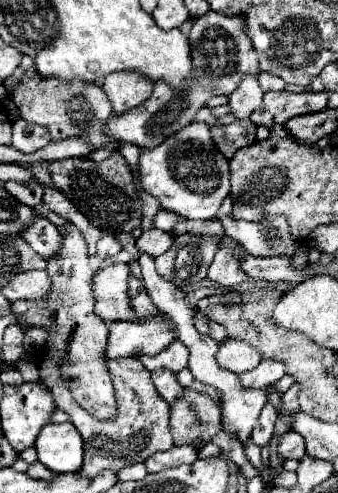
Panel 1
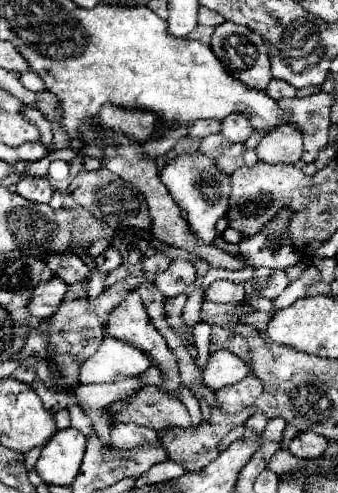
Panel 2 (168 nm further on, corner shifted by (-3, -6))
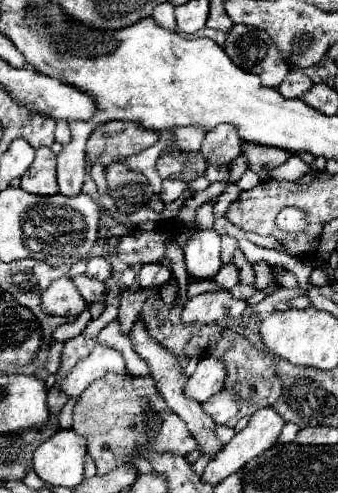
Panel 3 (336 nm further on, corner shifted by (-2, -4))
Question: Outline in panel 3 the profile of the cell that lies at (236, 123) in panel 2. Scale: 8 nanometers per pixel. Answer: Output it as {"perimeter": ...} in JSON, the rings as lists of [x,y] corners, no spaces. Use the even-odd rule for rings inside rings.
{"perimeter":[[[221,124],[205,136],[199,152],[207,164],[229,166],[241,154],[241,138],[233,126]]]}

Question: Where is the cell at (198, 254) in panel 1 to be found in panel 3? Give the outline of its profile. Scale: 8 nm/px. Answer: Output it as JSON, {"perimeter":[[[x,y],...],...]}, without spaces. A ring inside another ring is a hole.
{"perimeter":[[[175,280],[167,282],[165,286],[161,286],[159,294],[161,294],[161,300],[163,300],[165,304],[173,304],[175,298],[177,298],[177,282],[175,282]]]}

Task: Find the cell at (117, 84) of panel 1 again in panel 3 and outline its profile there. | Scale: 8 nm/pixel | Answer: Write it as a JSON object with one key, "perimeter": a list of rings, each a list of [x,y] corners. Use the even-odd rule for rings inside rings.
{"perimeter":[[[105,122],[95,128],[85,146],[87,162],[107,168],[117,160],[141,154],[157,140],[155,130],[143,130],[137,122]]]}

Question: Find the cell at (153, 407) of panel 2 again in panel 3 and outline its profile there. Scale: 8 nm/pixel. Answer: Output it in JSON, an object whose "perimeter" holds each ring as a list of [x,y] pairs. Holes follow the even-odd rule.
{"perimeter":[[[107,374],[105,378],[93,382],[77,398],[73,430],[87,440],[87,450],[95,460],[99,476],[119,466],[135,468],[131,456],[141,456],[139,452],[143,448],[179,456],[197,450],[195,438],[189,434],[185,422],[181,422],[181,418],[169,410],[151,376],[137,378],[131,374]]]}

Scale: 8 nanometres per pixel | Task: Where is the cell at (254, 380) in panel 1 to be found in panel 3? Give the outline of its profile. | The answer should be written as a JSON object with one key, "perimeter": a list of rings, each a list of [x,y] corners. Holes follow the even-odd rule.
{"perimeter":[[[223,390],[219,394],[215,394],[213,398],[209,398],[207,402],[203,402],[203,410],[205,414],[209,414],[217,424],[227,424],[239,410],[237,406],[237,396],[231,394],[229,390]]]}

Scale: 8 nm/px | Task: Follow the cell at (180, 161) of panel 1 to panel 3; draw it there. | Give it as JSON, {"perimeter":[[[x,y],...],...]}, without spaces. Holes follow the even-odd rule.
{"perimeter":[[[193,228],[193,236],[187,238],[187,244],[183,246],[185,254],[185,268],[189,278],[193,280],[213,280],[221,268],[221,236],[215,230],[205,230],[205,228]]]}

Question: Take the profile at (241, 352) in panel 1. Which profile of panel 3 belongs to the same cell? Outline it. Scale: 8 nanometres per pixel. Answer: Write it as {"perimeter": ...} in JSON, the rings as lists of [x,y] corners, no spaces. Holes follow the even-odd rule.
{"perimeter":[[[201,358],[197,370],[187,380],[183,394],[195,402],[205,402],[213,394],[221,392],[225,376],[227,376],[225,364],[219,358]]]}

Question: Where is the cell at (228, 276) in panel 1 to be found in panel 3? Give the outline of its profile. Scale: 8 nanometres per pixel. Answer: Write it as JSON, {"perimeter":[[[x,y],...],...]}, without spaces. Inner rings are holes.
{"perimeter":[[[227,290],[207,292],[207,294],[199,294],[187,300],[187,304],[183,306],[181,320],[187,326],[199,322],[203,326],[211,324],[221,330],[227,330],[231,320],[237,318],[243,312],[243,308],[245,308],[245,302],[233,300]]]}

